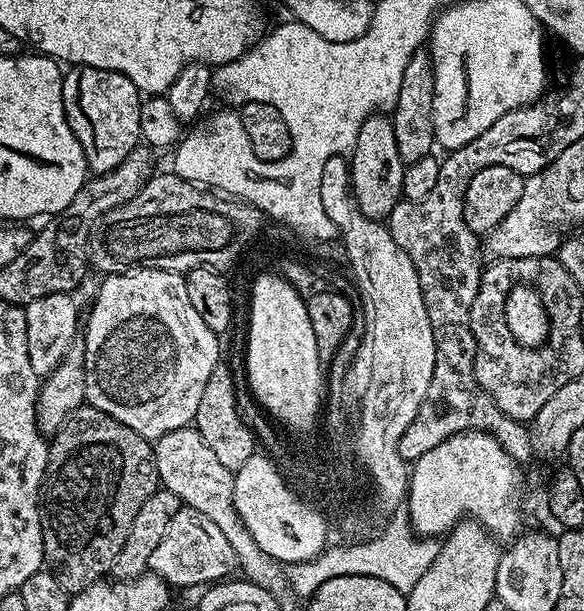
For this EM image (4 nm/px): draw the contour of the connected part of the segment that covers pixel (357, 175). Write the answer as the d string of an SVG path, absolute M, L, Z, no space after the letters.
M375 113L357 131L357 143L349 154L351 160L351 189L355 192L358 212L376 219L390 218L393 207L403 197L405 162L397 151L397 135L393 135L390 116Z

